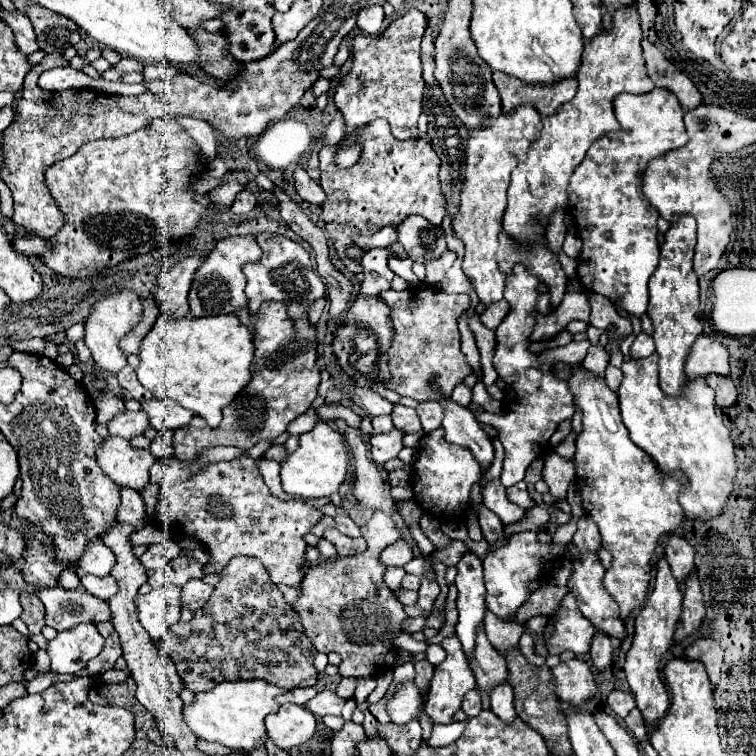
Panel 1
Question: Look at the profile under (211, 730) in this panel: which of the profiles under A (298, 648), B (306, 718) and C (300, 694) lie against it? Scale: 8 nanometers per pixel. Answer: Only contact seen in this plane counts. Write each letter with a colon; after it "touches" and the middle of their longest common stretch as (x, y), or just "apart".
A: touches (244, 679)
B: touches (264, 722)
C: touches (279, 695)

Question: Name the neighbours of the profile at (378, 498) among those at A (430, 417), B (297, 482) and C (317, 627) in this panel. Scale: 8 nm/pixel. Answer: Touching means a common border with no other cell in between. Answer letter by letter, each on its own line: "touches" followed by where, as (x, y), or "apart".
A: apart
B: touches (348, 447)
C: touches (383, 511)

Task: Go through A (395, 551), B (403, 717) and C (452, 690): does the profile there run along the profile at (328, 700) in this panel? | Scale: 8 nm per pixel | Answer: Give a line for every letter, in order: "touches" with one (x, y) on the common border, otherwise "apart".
A: apart
B: apart
C: apart

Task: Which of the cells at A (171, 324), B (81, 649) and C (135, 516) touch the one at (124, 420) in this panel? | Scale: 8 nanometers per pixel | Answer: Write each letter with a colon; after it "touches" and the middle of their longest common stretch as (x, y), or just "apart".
A: apart
B: apart
C: apart

